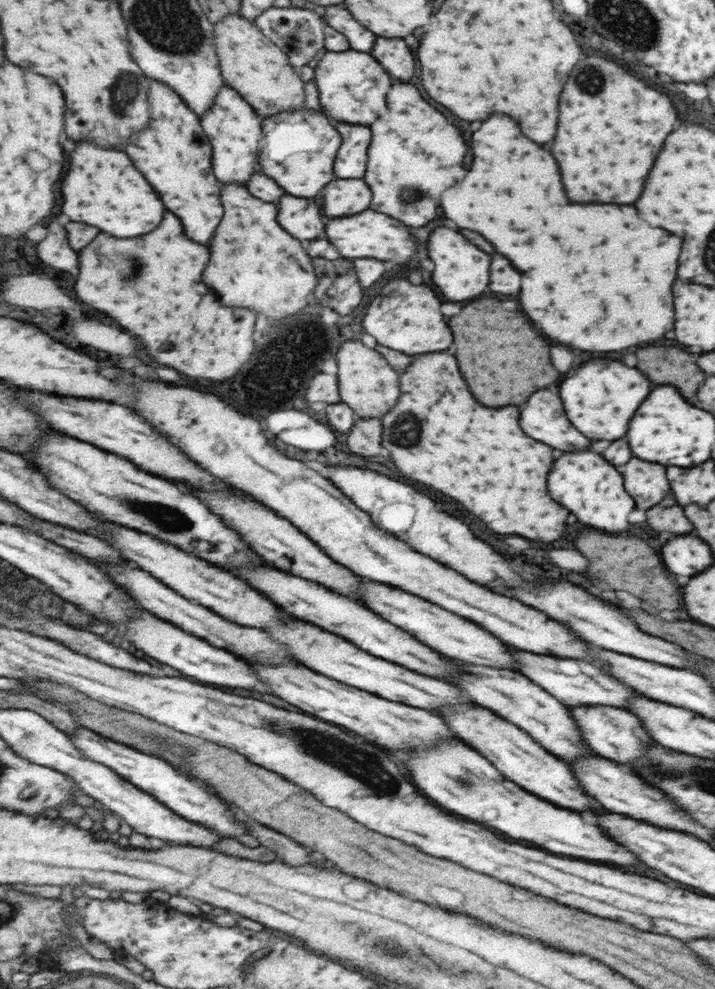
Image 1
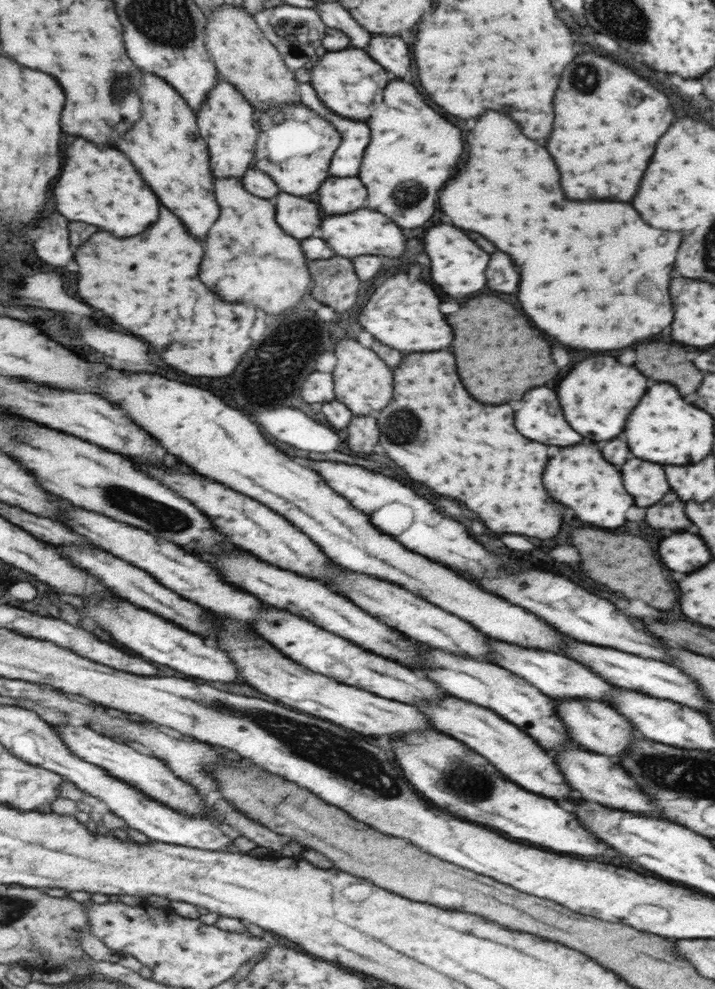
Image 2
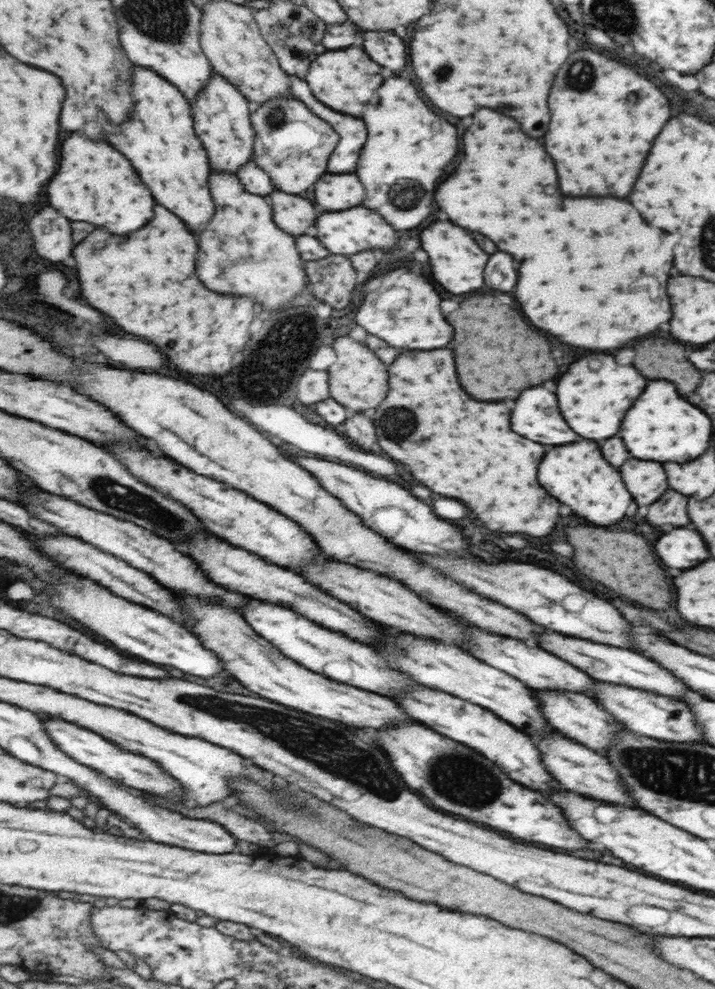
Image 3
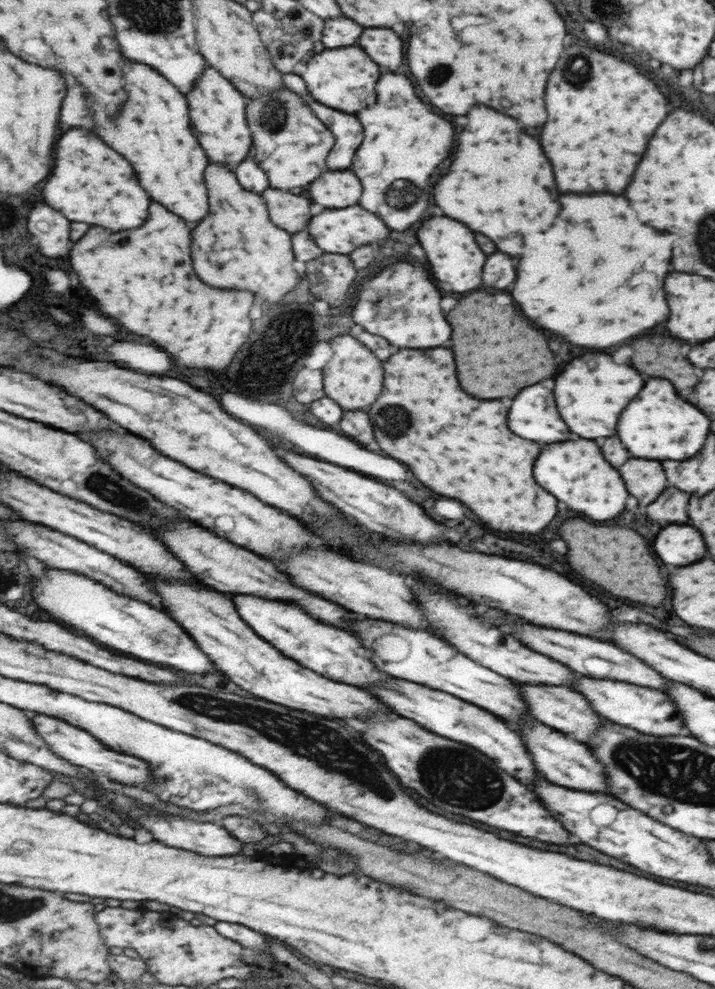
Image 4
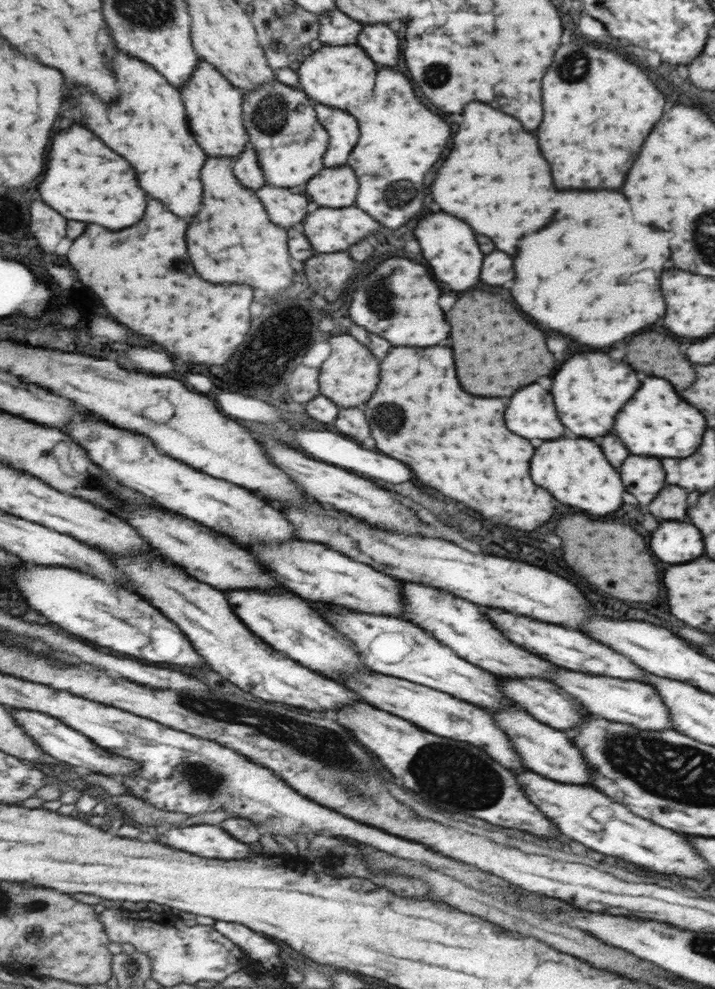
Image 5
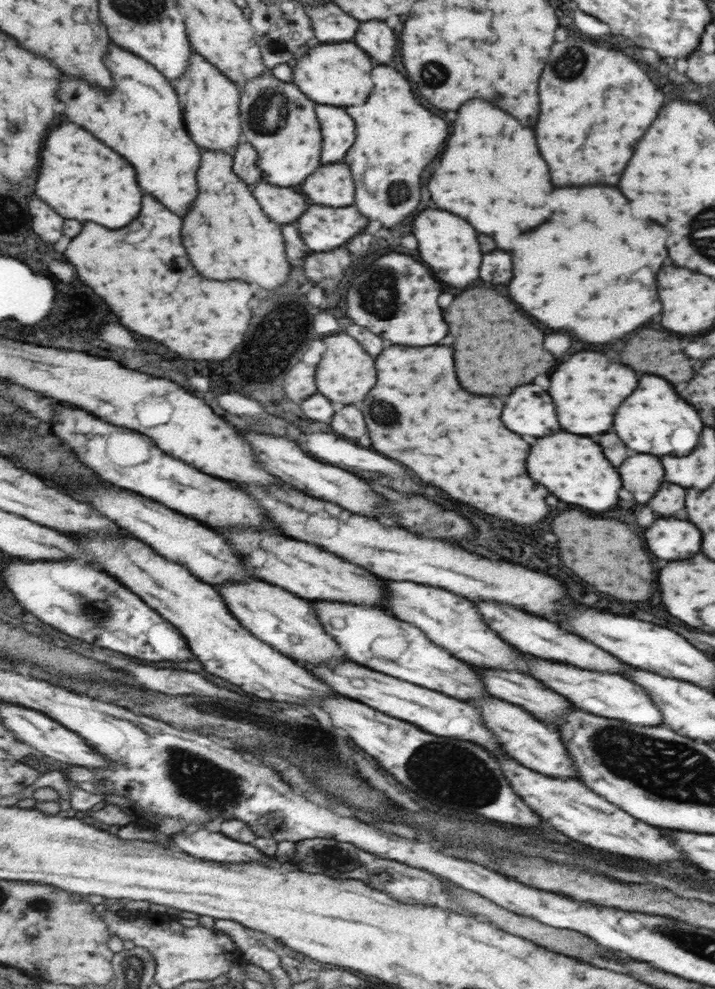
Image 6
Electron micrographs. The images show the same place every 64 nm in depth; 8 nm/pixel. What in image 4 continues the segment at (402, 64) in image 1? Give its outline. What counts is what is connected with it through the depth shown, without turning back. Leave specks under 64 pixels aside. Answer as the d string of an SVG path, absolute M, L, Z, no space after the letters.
M365 28L357 42L361 48L367 48L367 56L371 56L371 62L365 52L357 46L347 48L325 48L321 54L315 54L311 62L303 68L301 76L305 78L309 92L325 106L339 108L343 112L357 112L363 106L373 102L373 86L379 78L379 66L383 64L389 70L397 70L403 54L401 54L401 40L387 28Z

